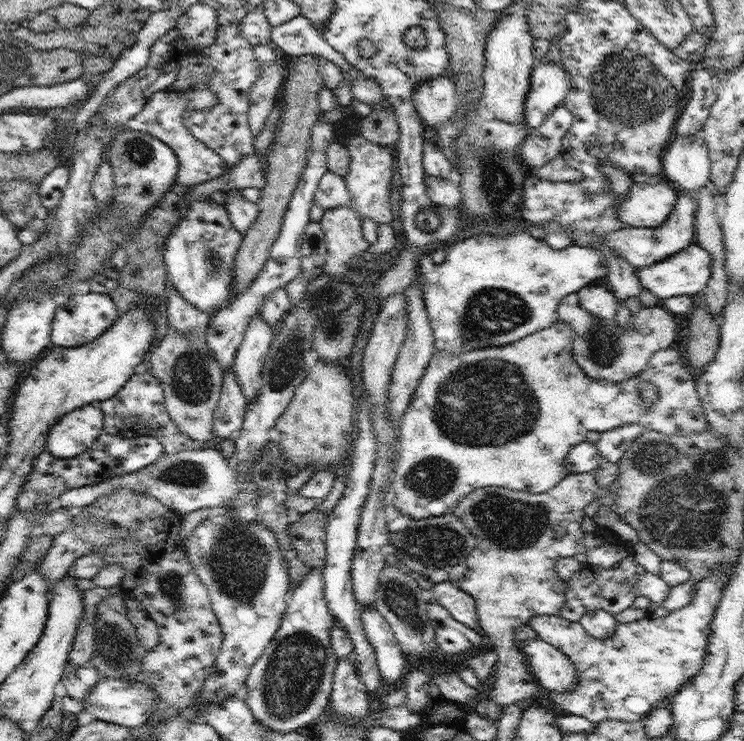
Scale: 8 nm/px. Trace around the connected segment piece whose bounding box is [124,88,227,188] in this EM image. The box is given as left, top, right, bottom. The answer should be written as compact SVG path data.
M168 88L155 92L150 100L144 104L142 112L136 114L134 118L130 118L124 126L137 132L146 132L164 142L174 152L179 163L175 182L178 185L192 188L195 185L222 177L227 170L221 156L194 137L183 124L182 116L184 116L186 108L208 110L214 104L216 104L216 95L210 89L190 88L186 91L178 91L174 88Z

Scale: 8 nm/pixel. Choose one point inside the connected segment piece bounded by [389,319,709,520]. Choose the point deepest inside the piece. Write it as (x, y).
(505, 416)

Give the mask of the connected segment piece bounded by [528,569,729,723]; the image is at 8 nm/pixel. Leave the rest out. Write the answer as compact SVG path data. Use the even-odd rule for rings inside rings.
M716 569L712 575L699 581L696 580L696 593L688 606L670 612L668 616L661 619L648 614L641 620L630 622L628 625L619 623L615 634L607 640L589 636L578 621L571 622L559 615L530 617L528 625L538 637L562 652L578 672L575 688L567 692L544 692L552 706L556 706L558 710L563 710L565 713L584 716L590 722L599 723L604 719L645 721L648 713L656 709L658 705L671 703L685 682L689 682L693 676L696 676L704 665L705 649L708 647L711 634L710 624L720 597L723 595L723 587L728 580L726 571Z

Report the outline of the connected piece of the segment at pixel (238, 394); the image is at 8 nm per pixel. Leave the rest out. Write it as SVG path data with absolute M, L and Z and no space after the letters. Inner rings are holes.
M224 369L222 376L222 393L213 413L213 434L228 439L233 438L242 429L248 402L233 369Z

